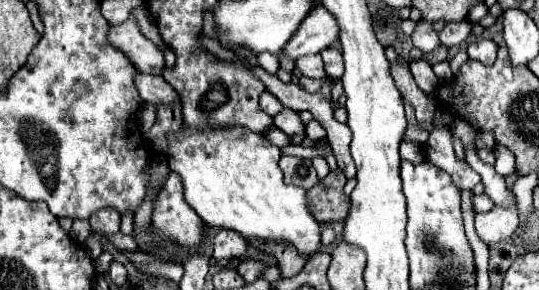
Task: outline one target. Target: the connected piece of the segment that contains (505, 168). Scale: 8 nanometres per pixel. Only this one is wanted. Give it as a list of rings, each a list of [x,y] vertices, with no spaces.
[[[496,147],[494,149],[494,155],[496,155],[494,169],[500,175],[504,175],[504,177],[512,175],[512,171],[514,171],[514,155],[512,155],[512,151],[508,151],[506,147]]]

